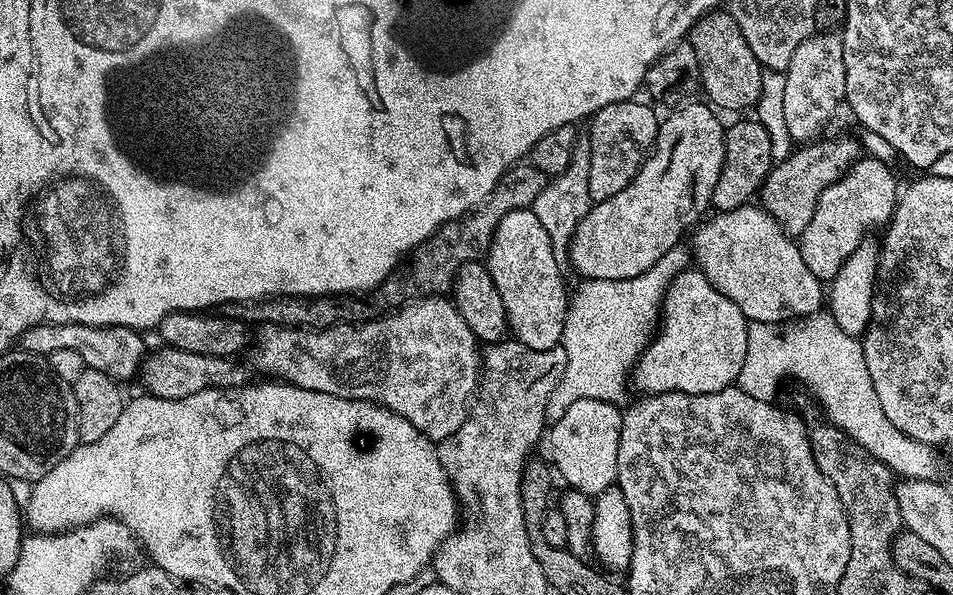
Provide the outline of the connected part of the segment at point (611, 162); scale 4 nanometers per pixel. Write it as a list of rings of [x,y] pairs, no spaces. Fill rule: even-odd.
[[[633,98],[602,106],[602,110],[590,117],[588,126],[586,139],[590,146],[590,198],[593,204],[597,204],[606,198],[614,198],[618,190],[626,190],[626,186],[630,186],[655,145],[660,120],[650,105],[643,104],[640,98]]]

